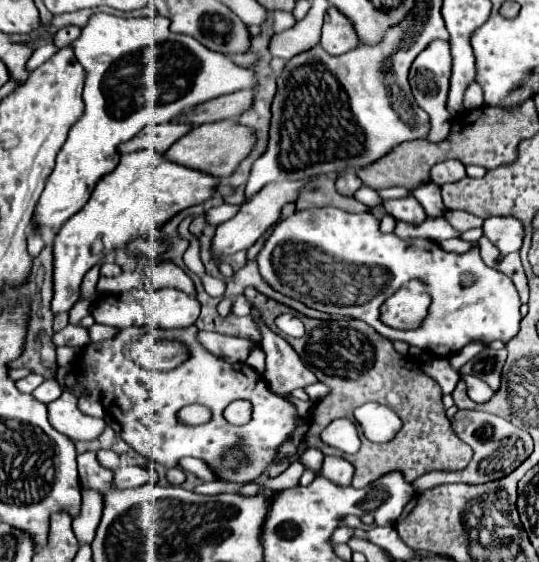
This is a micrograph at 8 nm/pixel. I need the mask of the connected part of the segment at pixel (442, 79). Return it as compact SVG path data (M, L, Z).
M433 41L411 65L409 83L413 89L413 97L417 105L431 117L429 141L443 141L451 131L451 113L447 111L447 93L449 93L449 77L451 77L451 49L447 41Z

